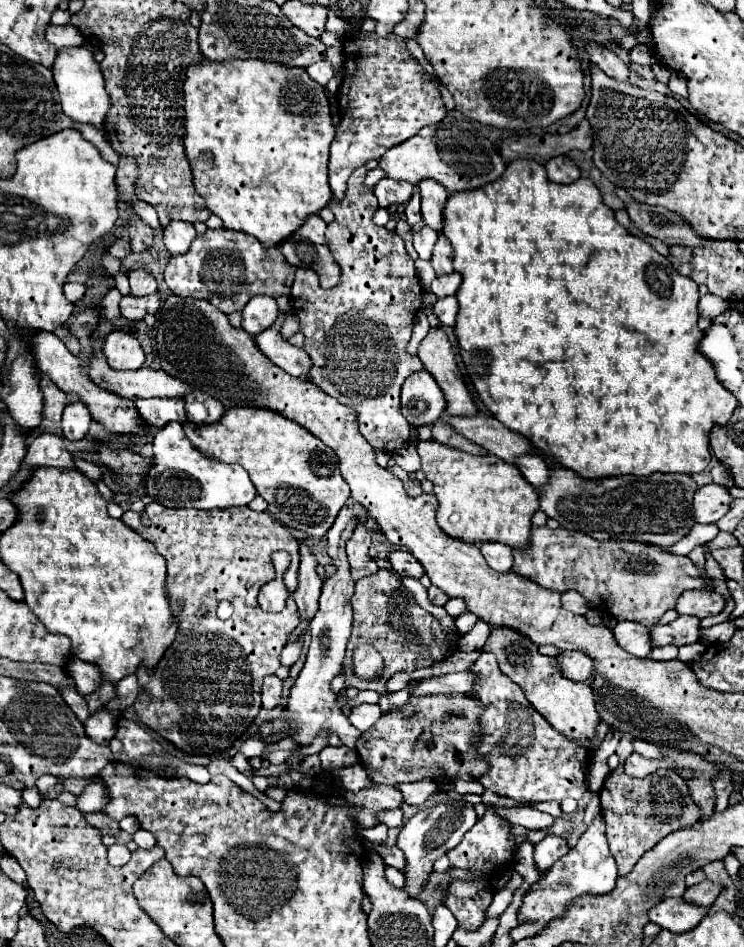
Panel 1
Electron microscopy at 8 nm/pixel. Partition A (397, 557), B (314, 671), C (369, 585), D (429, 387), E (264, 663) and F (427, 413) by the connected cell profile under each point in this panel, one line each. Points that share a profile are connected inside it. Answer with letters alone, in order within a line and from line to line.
A
B
C
D F
E

